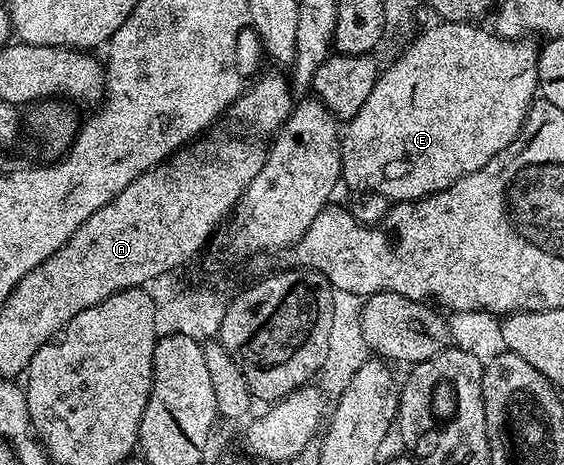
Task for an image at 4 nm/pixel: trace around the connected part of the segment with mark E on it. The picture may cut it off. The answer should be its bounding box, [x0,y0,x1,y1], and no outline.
[341,21,540,204]

